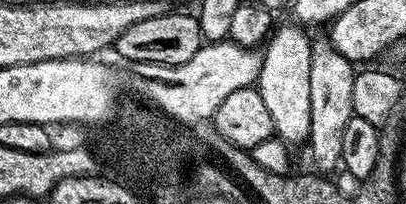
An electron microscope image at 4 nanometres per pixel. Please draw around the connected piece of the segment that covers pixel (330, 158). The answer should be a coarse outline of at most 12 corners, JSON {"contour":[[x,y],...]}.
{"contour":[[329,37],[310,48],[310,158],[337,171],[356,117],[352,63]]}

